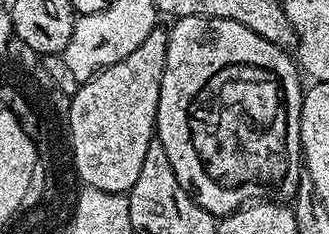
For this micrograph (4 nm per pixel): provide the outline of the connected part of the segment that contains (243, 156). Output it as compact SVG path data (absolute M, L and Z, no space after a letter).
M182 16L168 32L166 66L156 111L156 134L178 182L217 218L229 216L257 198L288 202L296 194L302 169L301 73L287 51L246 30L238 22L205 16Z

